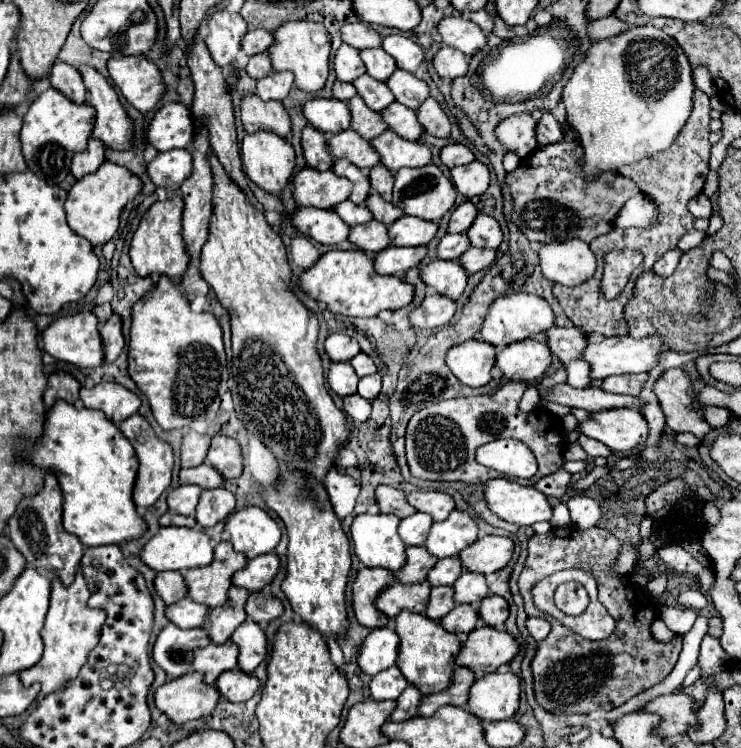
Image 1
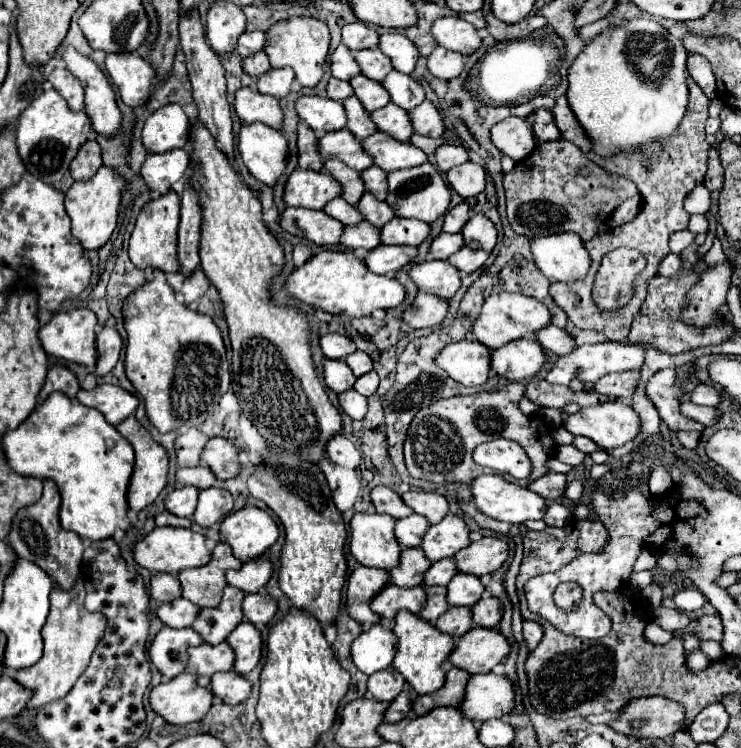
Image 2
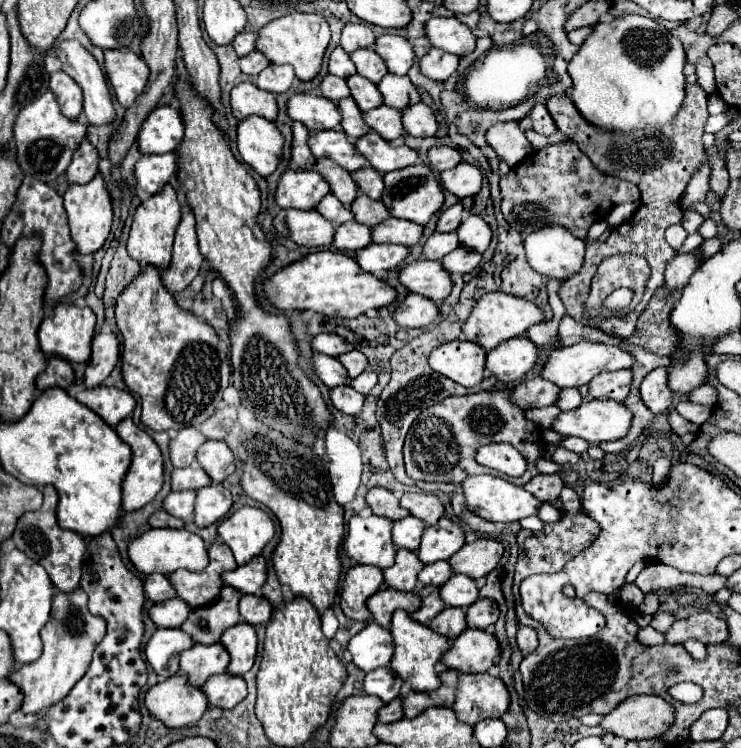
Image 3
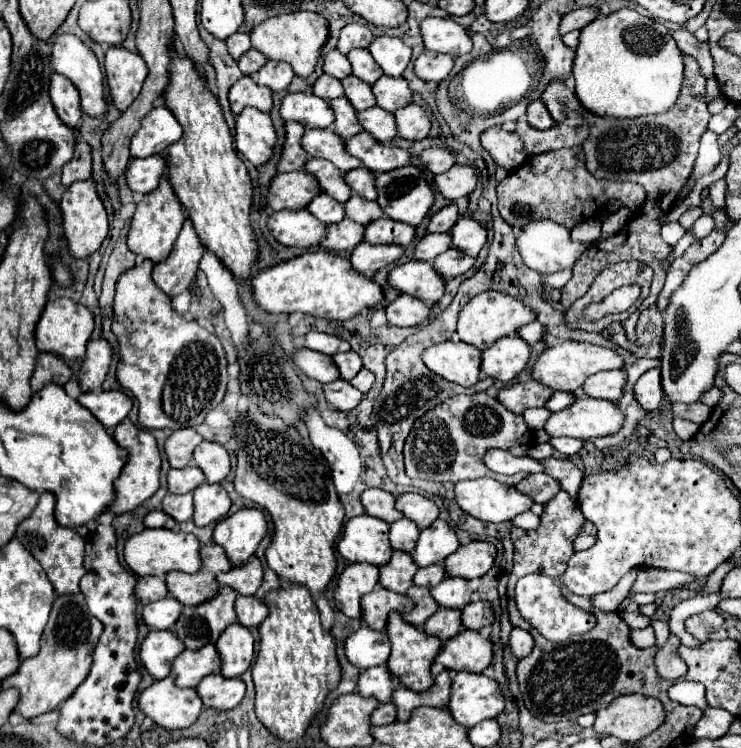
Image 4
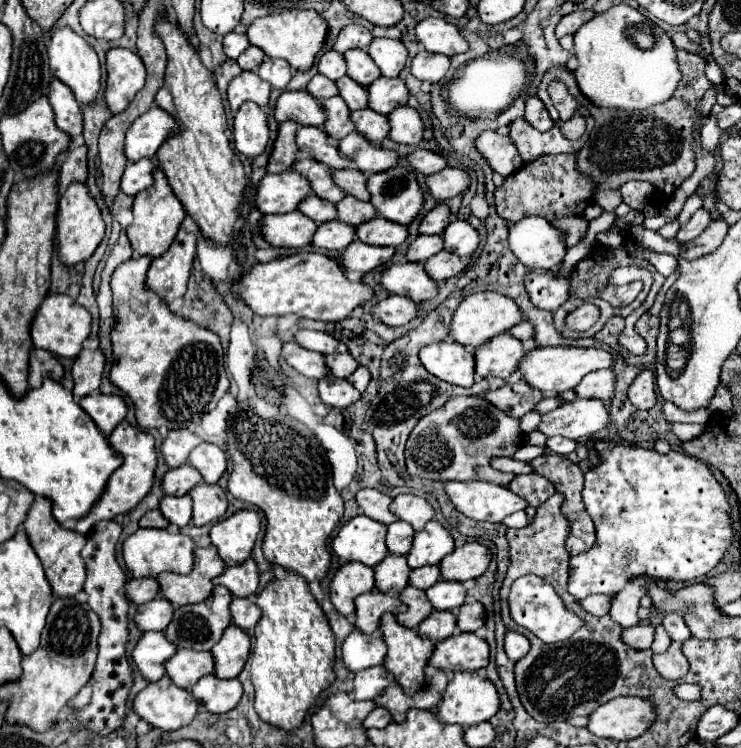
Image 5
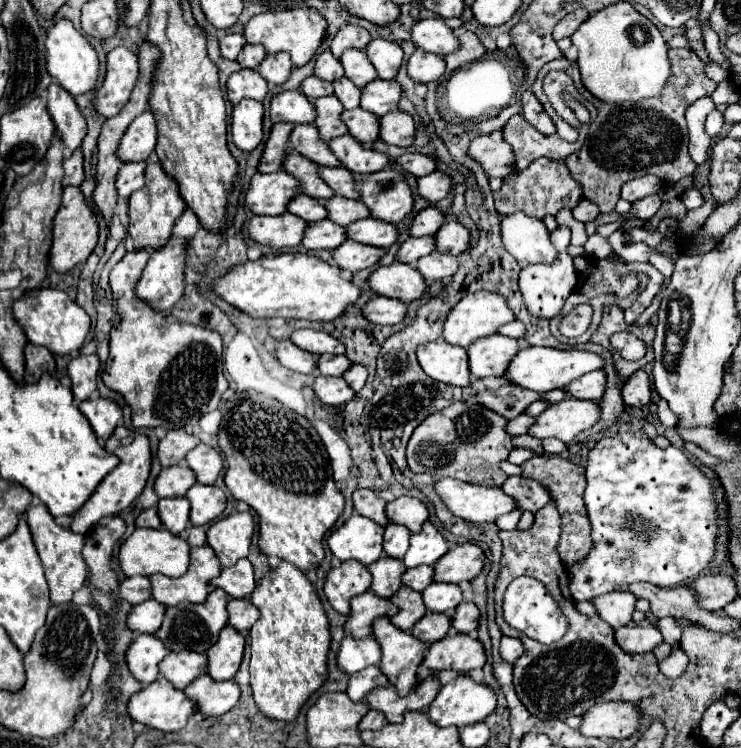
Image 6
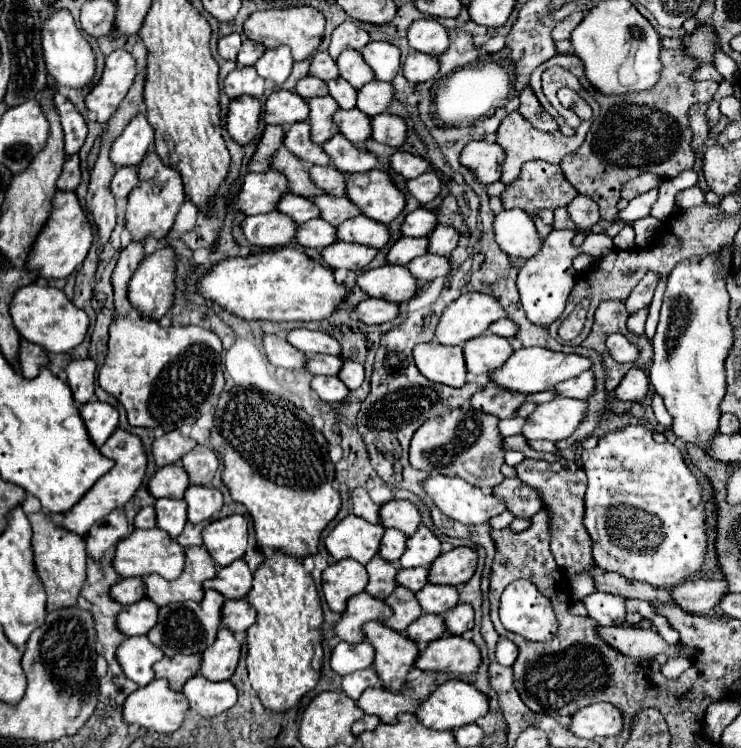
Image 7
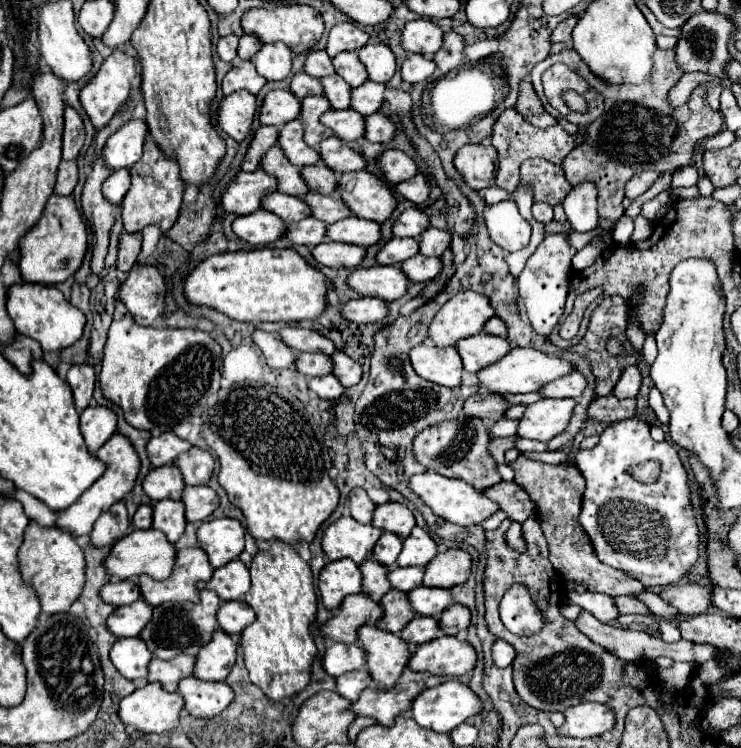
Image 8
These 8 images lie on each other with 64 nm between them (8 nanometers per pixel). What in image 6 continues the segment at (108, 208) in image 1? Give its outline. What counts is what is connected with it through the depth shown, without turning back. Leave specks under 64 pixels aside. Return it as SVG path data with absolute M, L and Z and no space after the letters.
M66 186L62 192L62 204L54 216L52 224L52 246L48 252L48 266L58 274L70 272L74 266L86 262L98 242L98 222L90 206L84 202L80 188Z

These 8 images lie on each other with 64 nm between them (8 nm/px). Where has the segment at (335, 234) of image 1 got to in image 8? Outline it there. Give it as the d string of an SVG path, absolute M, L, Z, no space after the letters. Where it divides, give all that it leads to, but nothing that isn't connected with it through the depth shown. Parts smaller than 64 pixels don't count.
M266 210L236 216L236 220L232 222L234 234L252 246L266 246L282 238L284 226L286 224L280 218L276 218L276 214L266 212Z

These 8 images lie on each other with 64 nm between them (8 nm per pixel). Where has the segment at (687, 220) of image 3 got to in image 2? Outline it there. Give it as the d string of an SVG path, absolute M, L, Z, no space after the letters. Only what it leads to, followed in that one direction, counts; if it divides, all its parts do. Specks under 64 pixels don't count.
M692 214L690 216L690 224L688 224L688 230L692 234L700 234L700 232L706 232L708 230L708 220L702 216L702 214Z

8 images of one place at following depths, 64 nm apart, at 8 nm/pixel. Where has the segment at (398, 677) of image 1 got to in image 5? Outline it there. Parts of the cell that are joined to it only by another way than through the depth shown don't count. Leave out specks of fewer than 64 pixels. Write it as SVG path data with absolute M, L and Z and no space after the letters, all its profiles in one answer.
M382 666L364 668L364 670L356 672L356 676L354 676L354 690L352 690L350 696L354 700L374 700L390 684L392 684L392 678Z

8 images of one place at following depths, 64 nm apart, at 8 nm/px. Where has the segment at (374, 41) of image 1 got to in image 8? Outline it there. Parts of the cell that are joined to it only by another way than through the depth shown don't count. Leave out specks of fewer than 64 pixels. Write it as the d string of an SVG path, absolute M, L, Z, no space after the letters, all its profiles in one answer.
M342 22L330 30L326 52L330 58L334 58L338 52L344 52L344 50L356 52L366 42L368 42L368 34L362 28L358 28L354 22Z

